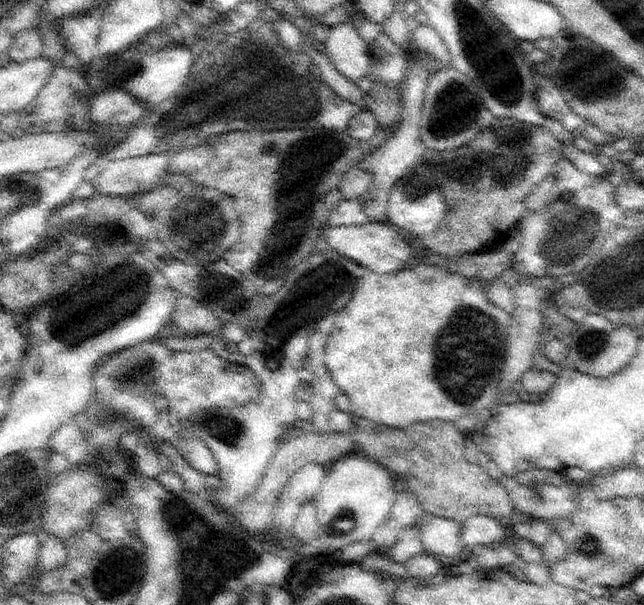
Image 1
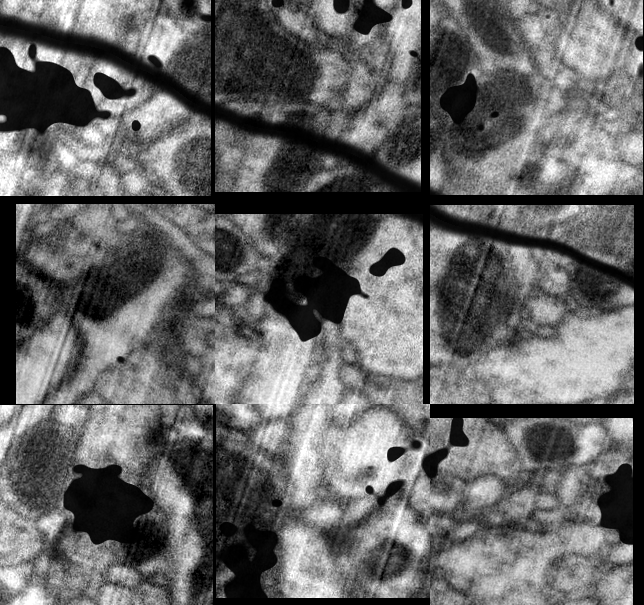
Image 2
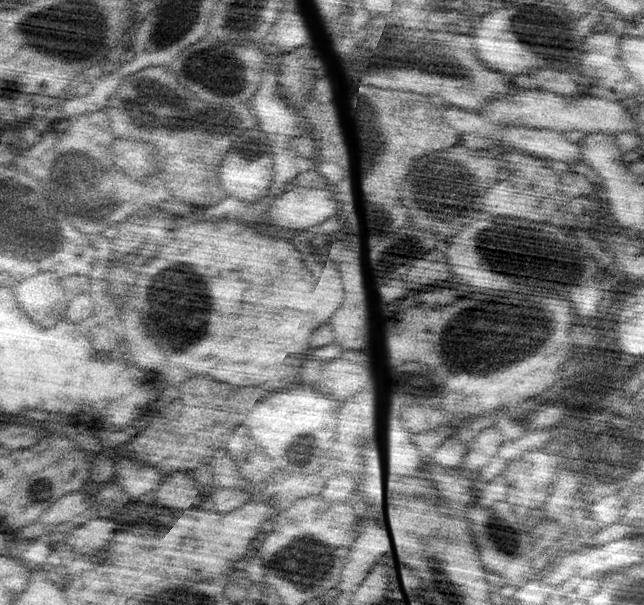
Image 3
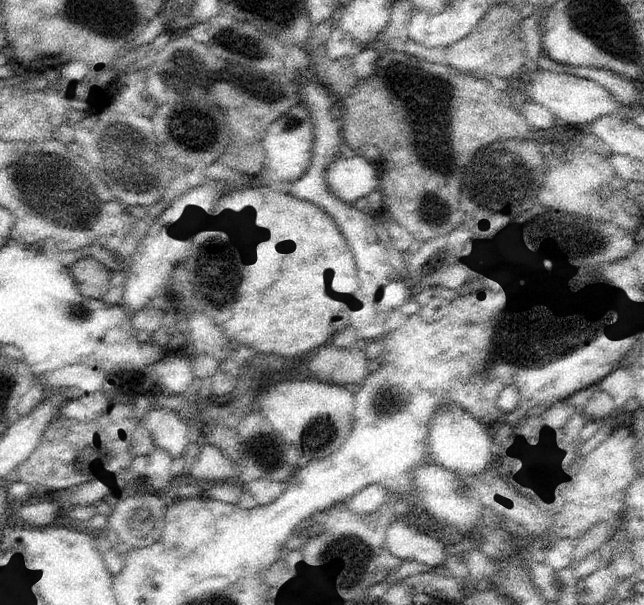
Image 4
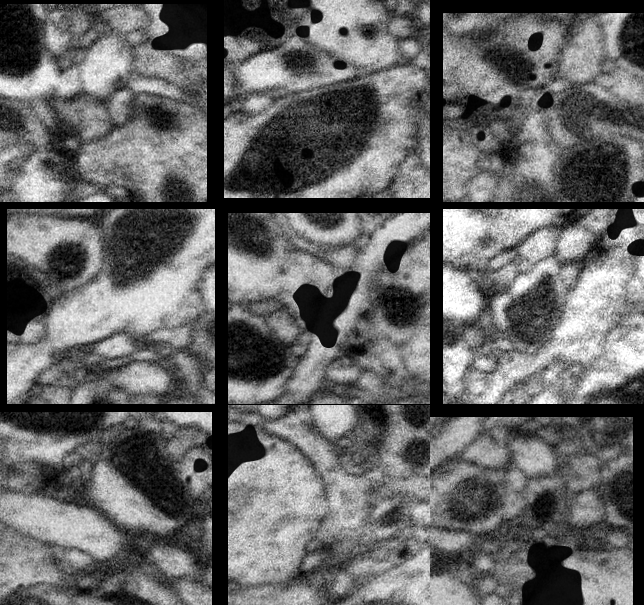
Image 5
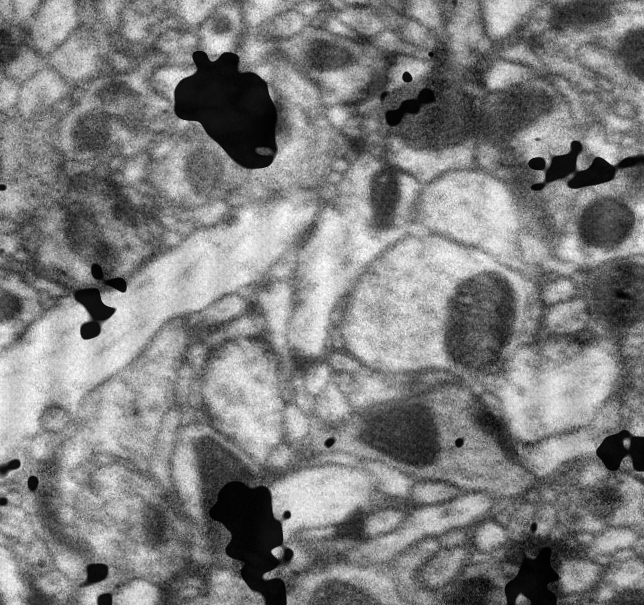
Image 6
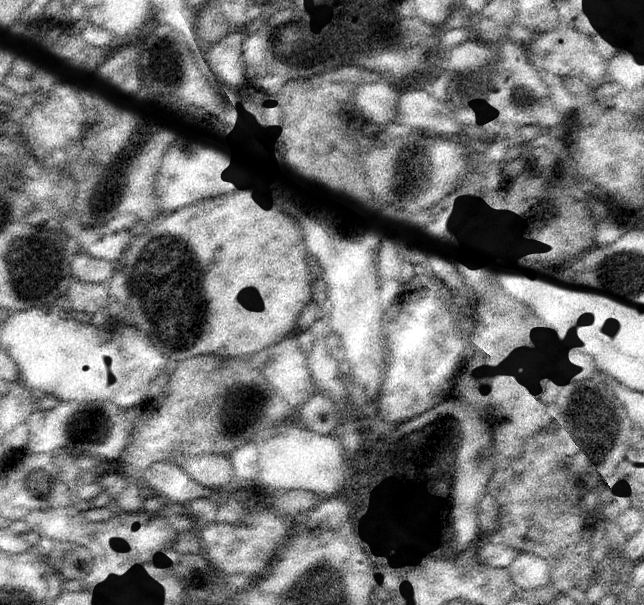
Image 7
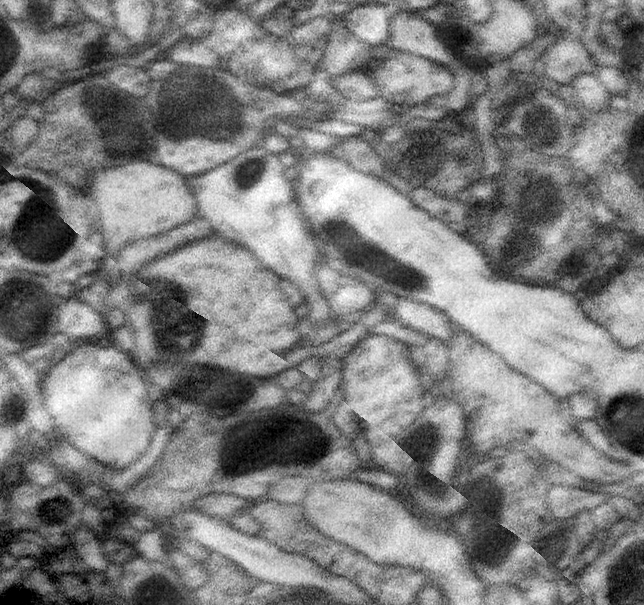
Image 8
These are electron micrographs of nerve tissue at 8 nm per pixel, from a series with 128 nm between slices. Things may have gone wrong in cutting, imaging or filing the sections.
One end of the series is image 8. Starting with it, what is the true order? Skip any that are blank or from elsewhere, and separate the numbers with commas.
8, 6, 7, 2, 1, 3, 4, 5

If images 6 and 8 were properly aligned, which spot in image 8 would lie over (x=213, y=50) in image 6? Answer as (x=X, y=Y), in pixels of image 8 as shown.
(x=420, y=43)

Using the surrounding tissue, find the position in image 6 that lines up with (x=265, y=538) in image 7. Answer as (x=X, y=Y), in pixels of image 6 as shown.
(x=386, y=559)

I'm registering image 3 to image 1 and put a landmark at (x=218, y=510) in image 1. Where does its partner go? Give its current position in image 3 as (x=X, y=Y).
(x=398, y=466)

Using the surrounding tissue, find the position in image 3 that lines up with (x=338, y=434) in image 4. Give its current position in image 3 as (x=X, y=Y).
(x=317, y=436)

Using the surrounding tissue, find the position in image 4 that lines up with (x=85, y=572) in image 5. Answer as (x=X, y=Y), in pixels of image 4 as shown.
(x=559, y=129)

